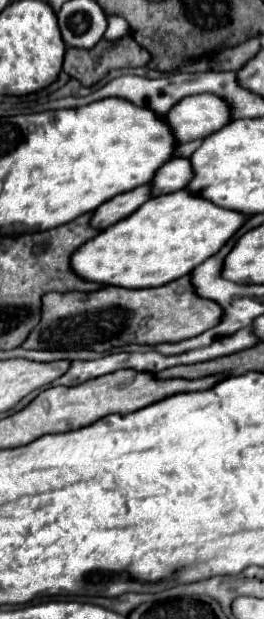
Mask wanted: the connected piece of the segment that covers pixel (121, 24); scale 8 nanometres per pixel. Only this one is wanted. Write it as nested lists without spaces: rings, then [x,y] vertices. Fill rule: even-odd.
[[[113,16],[113,18],[107,18],[107,20],[109,20],[109,28],[105,32],[105,38],[107,40],[119,40],[121,36],[129,34],[129,24],[121,16],[117,16],[117,18]]]

